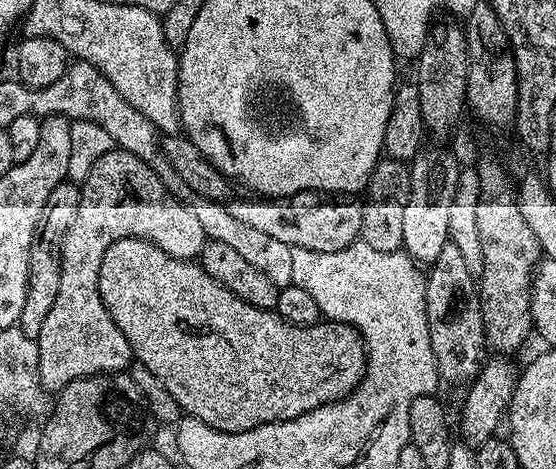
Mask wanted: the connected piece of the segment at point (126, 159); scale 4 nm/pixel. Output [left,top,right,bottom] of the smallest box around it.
[35,148,206,392]

